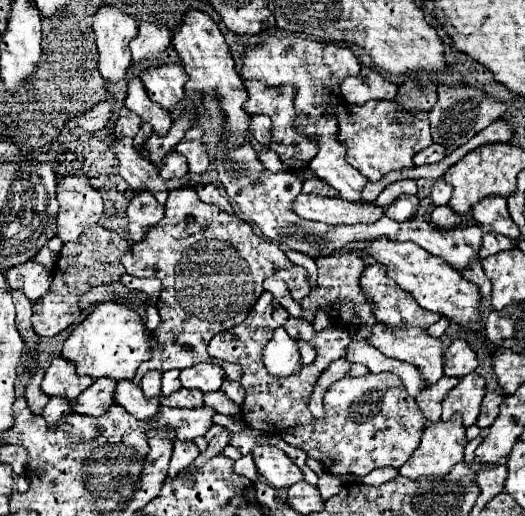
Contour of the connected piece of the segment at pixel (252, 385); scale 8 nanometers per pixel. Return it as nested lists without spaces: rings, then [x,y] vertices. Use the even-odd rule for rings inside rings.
[[[264,292],[242,324],[234,326],[230,330],[224,330],[212,338],[212,342],[208,346],[208,354],[216,360],[222,360],[222,362],[240,364],[240,368],[242,368],[240,384],[246,390],[246,398],[242,404],[242,420],[246,422],[246,426],[260,430],[264,434],[284,434],[284,432],[292,430],[294,426],[308,424],[314,420],[314,416],[308,410],[308,400],[312,396],[312,390],[314,390],[320,374],[334,360],[338,360],[346,354],[346,346],[350,342],[352,342],[350,334],[342,328],[336,328],[336,326],[328,326],[322,332],[316,332],[308,320],[292,318],[276,302],[276,298],[272,298],[272,294]],[[280,326],[288,334],[298,334],[300,340],[306,340],[308,344],[312,344],[316,348],[316,360],[312,364],[304,366],[298,374],[294,374],[290,378],[274,378],[266,372],[266,368],[262,364],[262,350],[268,344],[268,340],[272,338],[272,330],[280,328]]]

